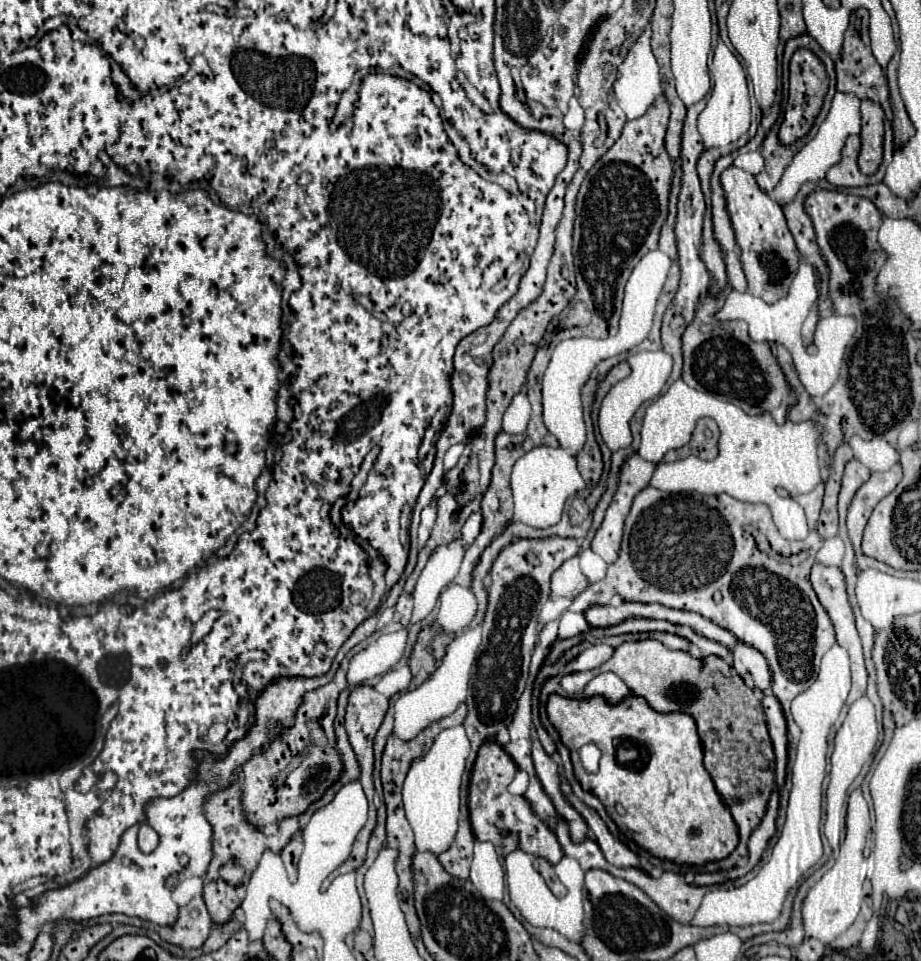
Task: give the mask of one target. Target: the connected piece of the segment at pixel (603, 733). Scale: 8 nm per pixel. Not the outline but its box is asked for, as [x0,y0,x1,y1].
[546,694,738,864]

